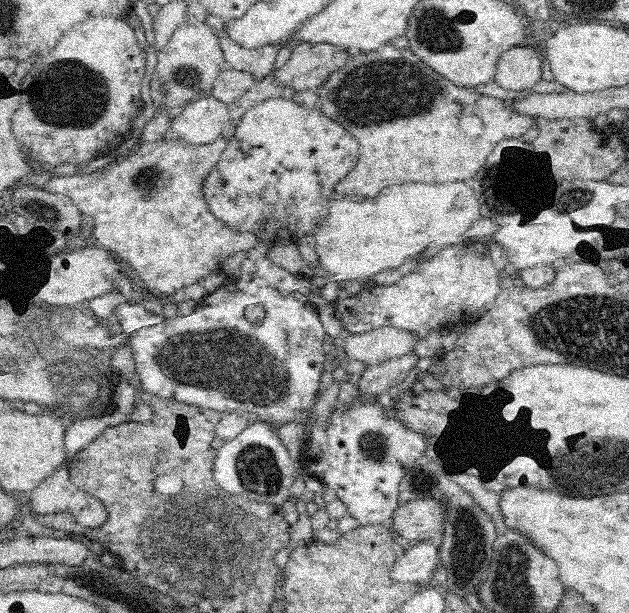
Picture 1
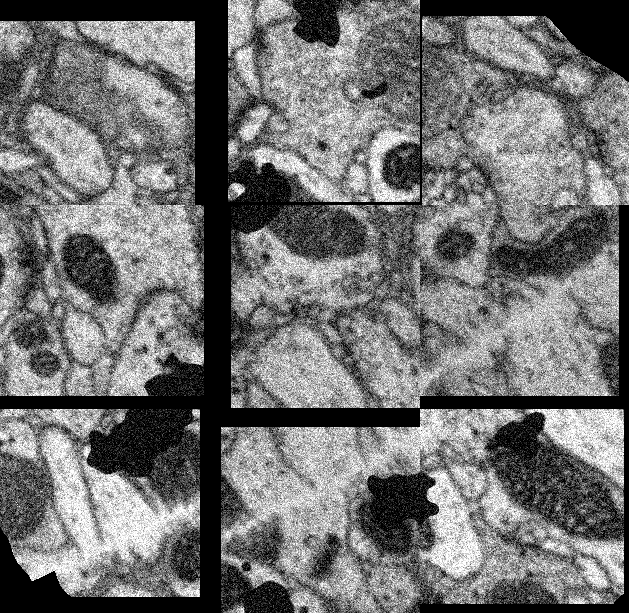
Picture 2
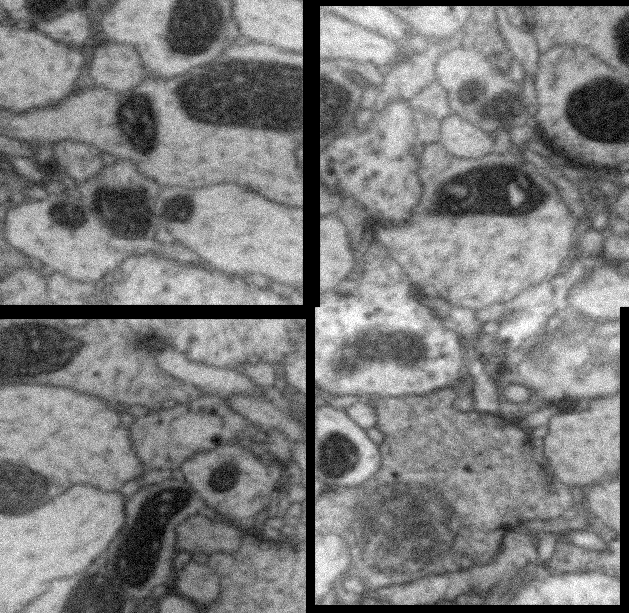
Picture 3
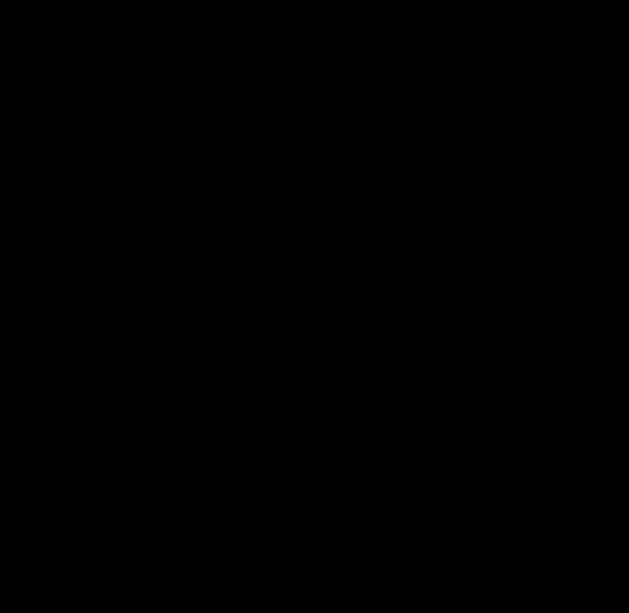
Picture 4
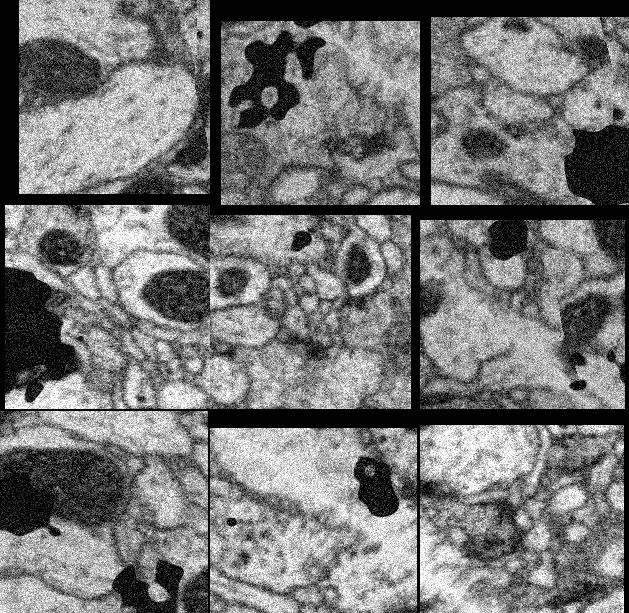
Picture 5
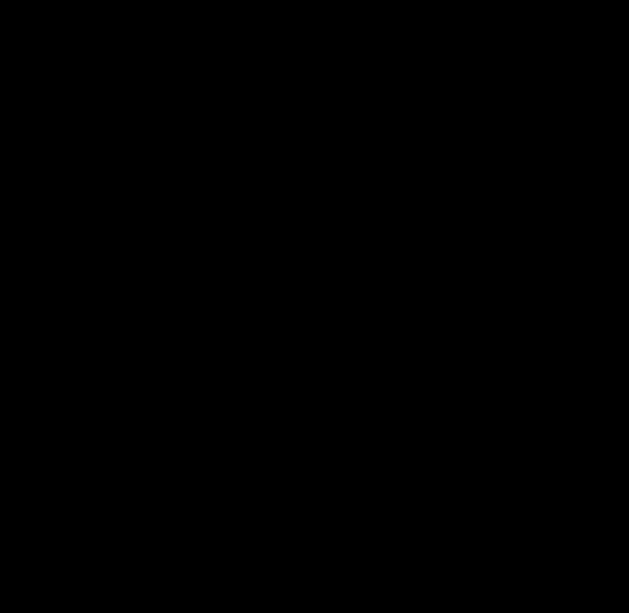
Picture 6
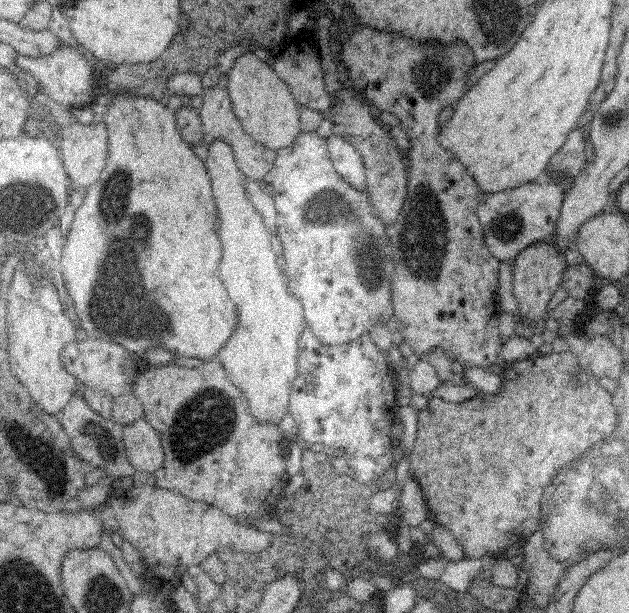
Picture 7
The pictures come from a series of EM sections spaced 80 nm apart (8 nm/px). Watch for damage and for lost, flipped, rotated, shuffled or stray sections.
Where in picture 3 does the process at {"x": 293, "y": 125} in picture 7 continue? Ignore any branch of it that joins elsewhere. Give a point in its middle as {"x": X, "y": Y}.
{"x": 62, "y": 233}

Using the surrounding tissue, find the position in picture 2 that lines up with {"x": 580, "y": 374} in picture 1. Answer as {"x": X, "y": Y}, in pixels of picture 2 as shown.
{"x": 565, "y": 442}

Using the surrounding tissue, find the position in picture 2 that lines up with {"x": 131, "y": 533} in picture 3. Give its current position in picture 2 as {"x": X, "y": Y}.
{"x": 568, "y": 264}

